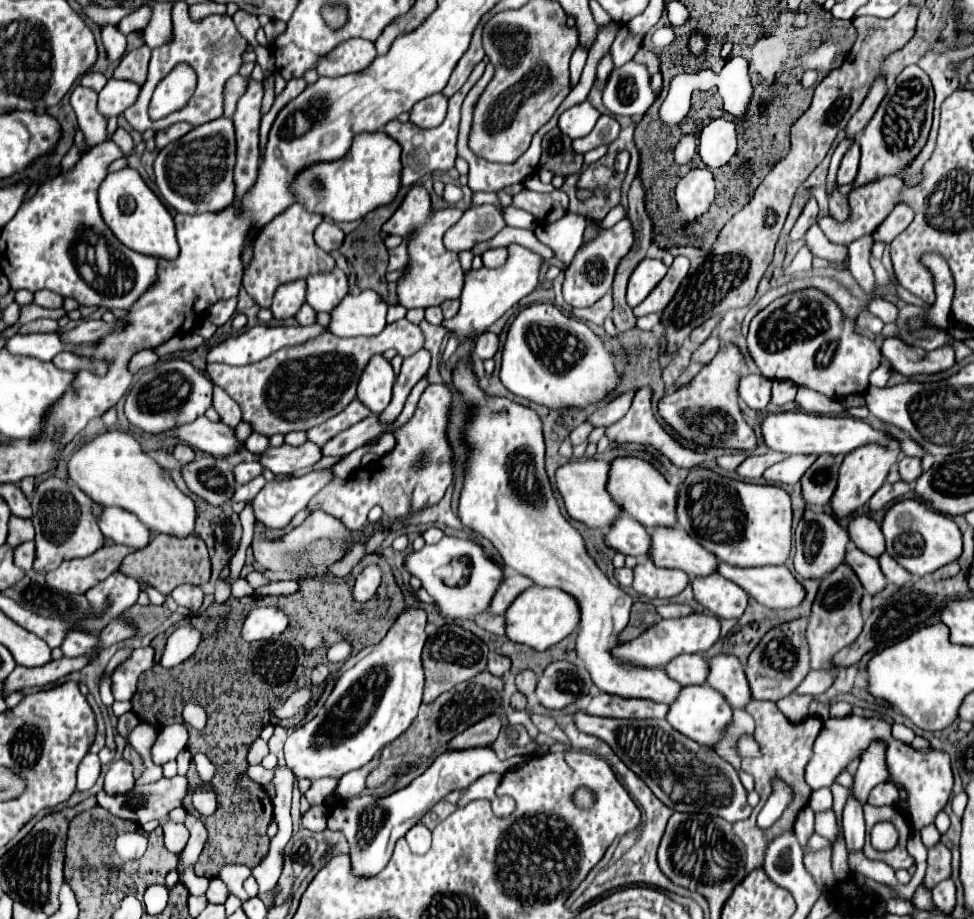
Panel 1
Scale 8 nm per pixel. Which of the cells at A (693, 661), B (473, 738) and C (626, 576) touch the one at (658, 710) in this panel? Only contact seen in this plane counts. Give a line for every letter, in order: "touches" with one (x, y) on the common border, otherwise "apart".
A: apart
B: apart
C: apart

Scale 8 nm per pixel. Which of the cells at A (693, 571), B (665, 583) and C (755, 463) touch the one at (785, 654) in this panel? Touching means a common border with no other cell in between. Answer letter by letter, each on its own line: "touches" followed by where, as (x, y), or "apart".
A: apart
B: apart
C: apart

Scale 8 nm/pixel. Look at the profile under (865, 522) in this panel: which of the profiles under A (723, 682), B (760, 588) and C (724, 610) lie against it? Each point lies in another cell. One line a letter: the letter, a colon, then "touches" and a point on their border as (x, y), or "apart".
A: apart
B: apart
C: apart

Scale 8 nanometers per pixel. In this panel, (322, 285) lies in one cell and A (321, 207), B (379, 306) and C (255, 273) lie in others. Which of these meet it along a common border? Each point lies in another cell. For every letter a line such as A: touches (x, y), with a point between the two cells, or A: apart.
A: apart
B: touches (338, 302)
C: touches (320, 273)

